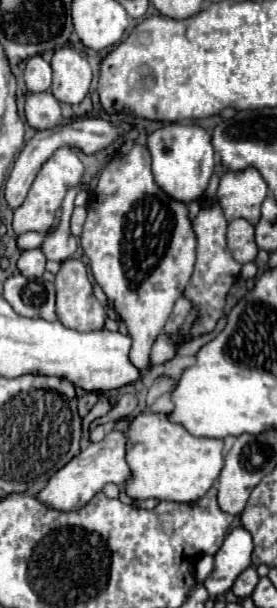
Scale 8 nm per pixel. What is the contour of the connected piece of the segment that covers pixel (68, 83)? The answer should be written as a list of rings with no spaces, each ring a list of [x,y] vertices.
[[[59,48],[51,60],[53,90],[51,94],[65,104],[81,104],[91,86],[91,66],[73,48]]]

